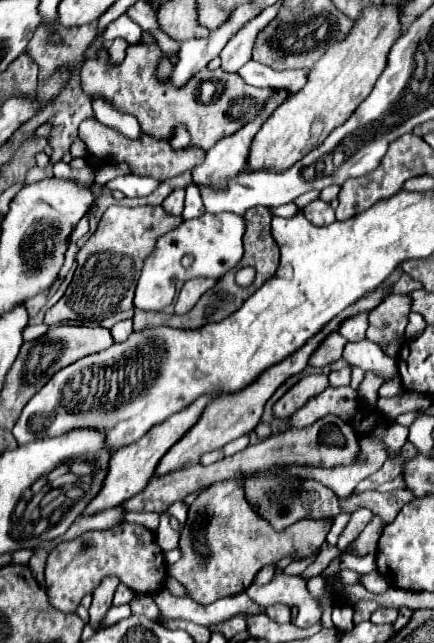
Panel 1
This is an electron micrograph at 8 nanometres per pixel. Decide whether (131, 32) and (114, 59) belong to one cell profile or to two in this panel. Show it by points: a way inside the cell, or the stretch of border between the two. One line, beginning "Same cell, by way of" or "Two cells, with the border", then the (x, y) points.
Two cells, with the border (107, 45), (110, 45), (116, 38), (123, 38), (125, 39), (125, 41), (127, 41), (127, 43), (130, 44)

